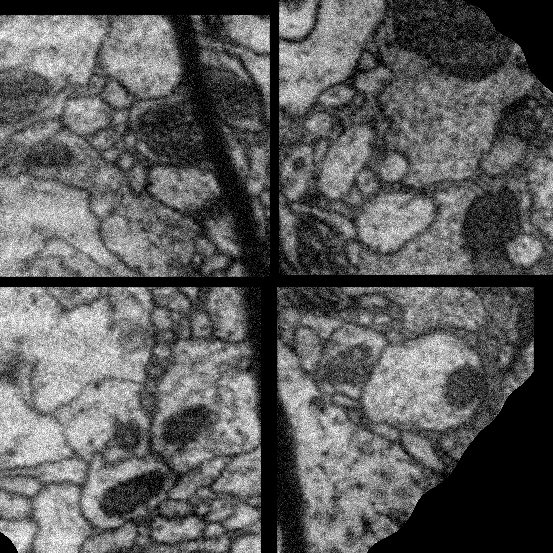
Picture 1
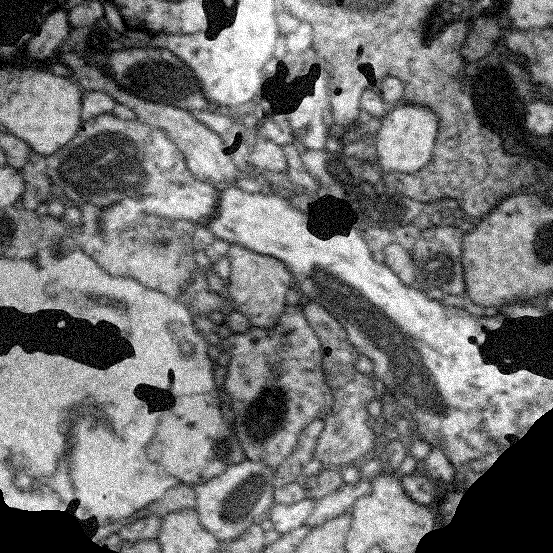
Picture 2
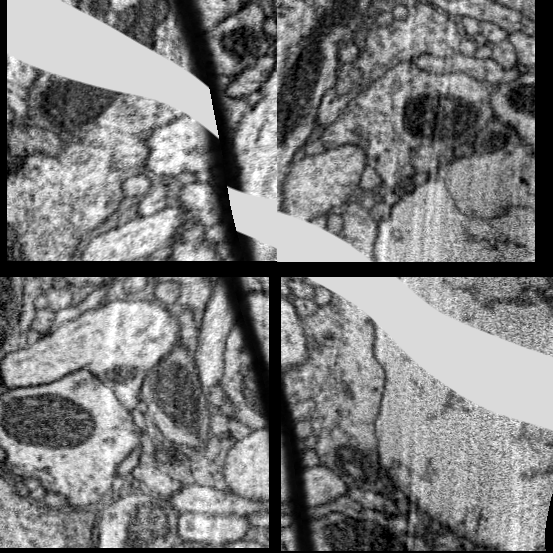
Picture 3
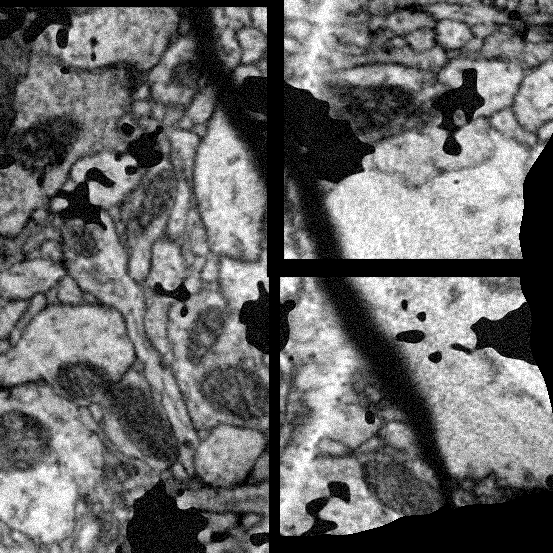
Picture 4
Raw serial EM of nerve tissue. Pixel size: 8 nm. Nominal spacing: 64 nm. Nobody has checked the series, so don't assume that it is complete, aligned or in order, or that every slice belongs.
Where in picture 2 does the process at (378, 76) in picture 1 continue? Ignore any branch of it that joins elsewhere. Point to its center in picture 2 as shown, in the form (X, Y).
(299, 40)

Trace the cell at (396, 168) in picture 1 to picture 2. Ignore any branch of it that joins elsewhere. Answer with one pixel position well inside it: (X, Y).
(390, 86)

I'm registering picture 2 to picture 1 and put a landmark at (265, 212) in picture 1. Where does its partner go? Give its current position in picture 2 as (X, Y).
(298, 151)

